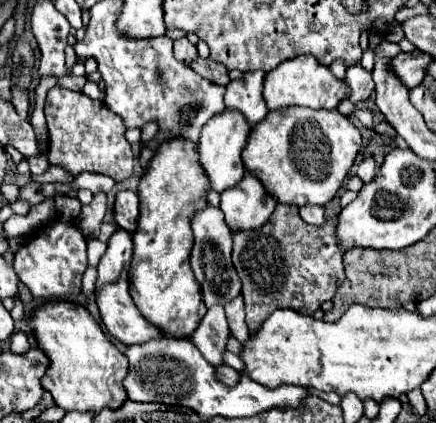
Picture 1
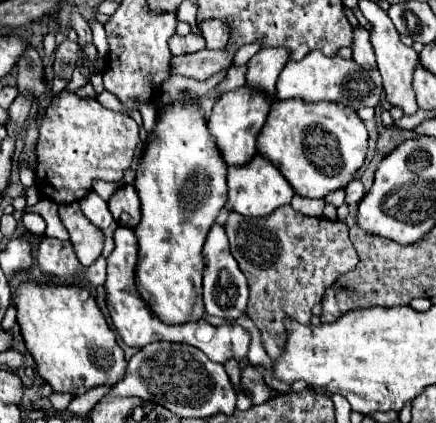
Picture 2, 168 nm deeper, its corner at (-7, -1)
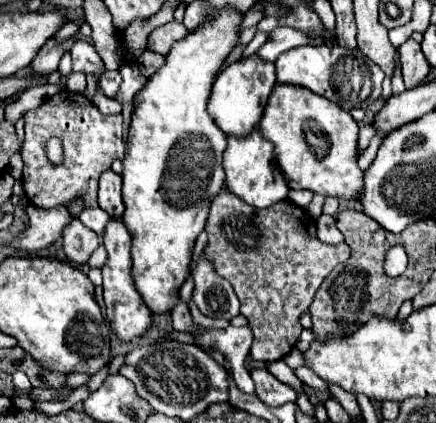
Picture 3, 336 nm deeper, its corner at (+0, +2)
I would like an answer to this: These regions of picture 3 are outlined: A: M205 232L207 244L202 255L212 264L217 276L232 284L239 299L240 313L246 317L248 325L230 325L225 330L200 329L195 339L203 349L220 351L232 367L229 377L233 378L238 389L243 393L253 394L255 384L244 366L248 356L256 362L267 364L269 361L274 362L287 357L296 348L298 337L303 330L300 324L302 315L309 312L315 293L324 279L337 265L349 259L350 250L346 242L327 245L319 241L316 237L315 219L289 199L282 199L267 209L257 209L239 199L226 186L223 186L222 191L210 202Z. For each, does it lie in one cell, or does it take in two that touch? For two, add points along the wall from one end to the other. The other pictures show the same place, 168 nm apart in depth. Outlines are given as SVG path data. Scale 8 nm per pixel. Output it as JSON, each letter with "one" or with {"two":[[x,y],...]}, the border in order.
{"A":{"two":[[247,325],[252,333],[249,355]]}}

